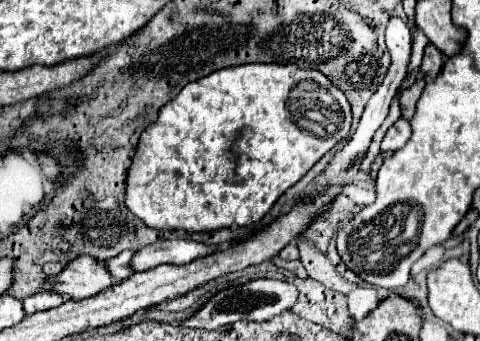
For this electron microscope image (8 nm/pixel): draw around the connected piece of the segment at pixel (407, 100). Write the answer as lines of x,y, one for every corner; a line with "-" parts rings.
416,79
416,81
414,81
410,87
406,87
406,89
402,91
402,95
400,95
400,109
402,109
402,117
404,117
406,121
412,119
414,107
416,107
416,103
418,103
418,97
422,95
424,85
426,85
424,79

